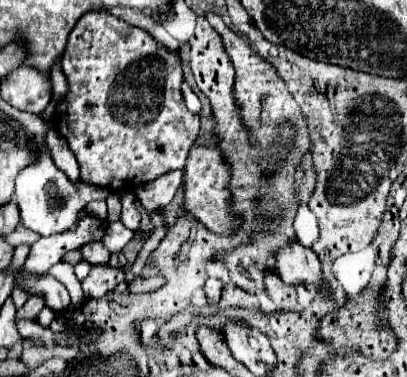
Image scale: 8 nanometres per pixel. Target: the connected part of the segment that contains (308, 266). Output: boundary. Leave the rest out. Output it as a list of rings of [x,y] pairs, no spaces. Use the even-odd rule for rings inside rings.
[[[292,241],[284,247],[278,247],[274,253],[276,273],[288,285],[298,283],[316,283],[322,285],[322,269],[316,253],[304,247],[300,241]]]

